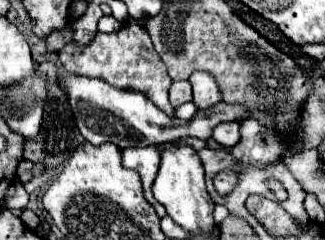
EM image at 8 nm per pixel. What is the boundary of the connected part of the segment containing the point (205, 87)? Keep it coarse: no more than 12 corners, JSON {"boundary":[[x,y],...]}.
{"boundary":[[194,71],[190,85],[194,103],[208,109],[222,101],[214,75]]}

